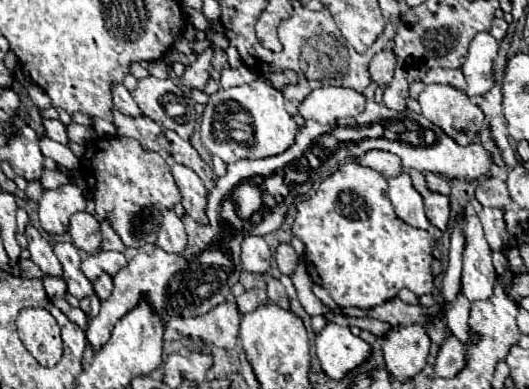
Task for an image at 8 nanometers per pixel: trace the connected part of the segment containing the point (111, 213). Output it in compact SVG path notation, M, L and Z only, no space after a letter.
M98 138L86 146L86 154L82 156L80 166L82 176L92 188L96 218L108 220L126 248L156 244L162 212L172 210L178 202L182 202L170 166L160 158L160 154L146 150L134 138Z

